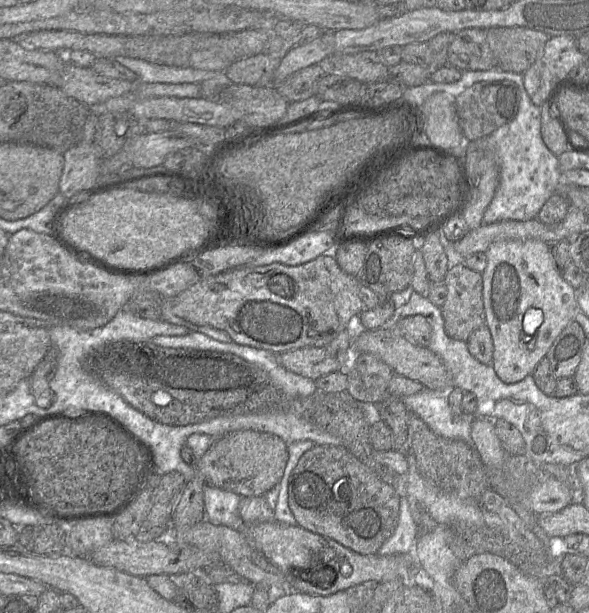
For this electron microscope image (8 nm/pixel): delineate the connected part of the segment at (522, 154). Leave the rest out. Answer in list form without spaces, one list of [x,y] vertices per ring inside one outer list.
[[[494,66],[484,71],[462,71],[461,78],[449,84],[443,84],[437,92],[445,92],[453,97],[457,97],[467,88],[478,82],[501,82],[511,81],[519,90],[519,110],[515,118],[509,123],[501,126],[491,134],[470,142],[477,142],[478,147],[483,150],[490,150],[494,154],[494,159],[499,169],[499,182],[494,197],[486,208],[482,222],[483,224],[491,224],[499,221],[527,221],[535,219],[545,202],[559,190],[561,186],[561,172],[559,169],[558,157],[554,155],[545,145],[541,137],[541,109],[536,106],[529,98],[523,82],[523,74],[512,73],[501,70]]]

